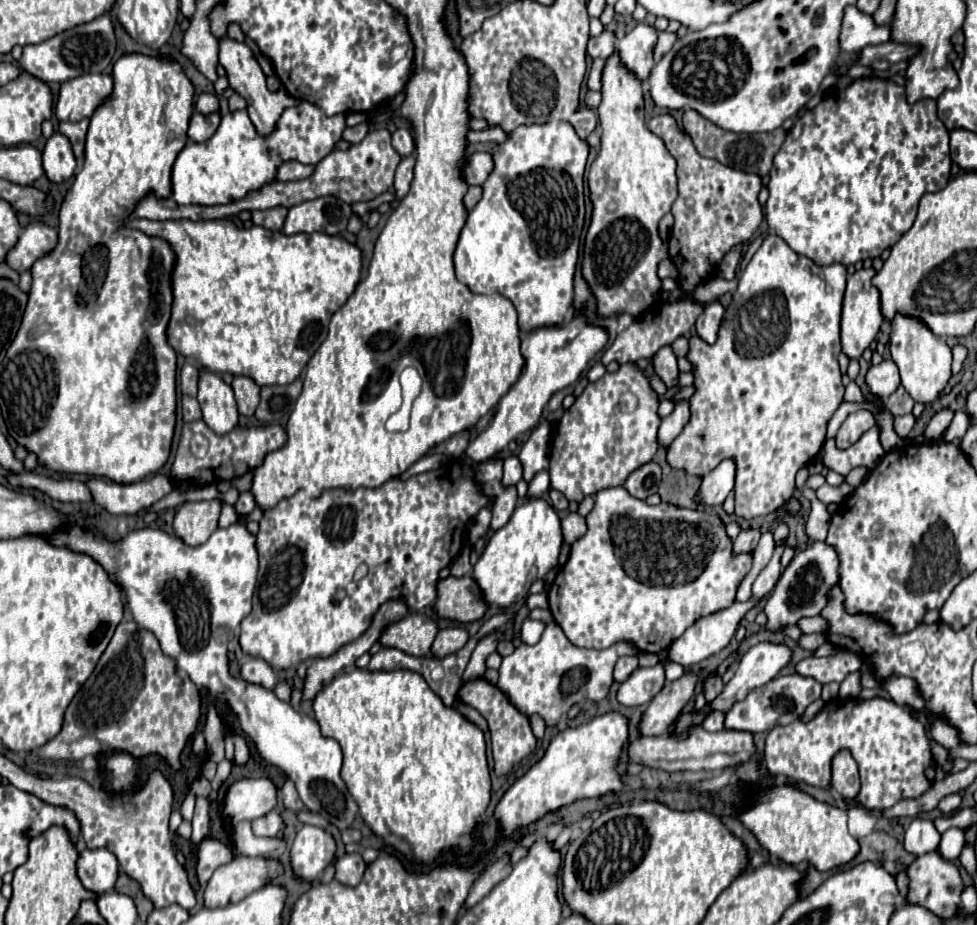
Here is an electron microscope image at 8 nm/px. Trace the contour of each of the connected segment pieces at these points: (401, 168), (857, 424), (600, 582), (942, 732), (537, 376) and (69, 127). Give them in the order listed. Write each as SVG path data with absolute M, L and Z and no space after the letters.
M404 157L400 161L400 165L396 169L396 177L394 177L394 191L396 191L398 199L402 199L410 189L412 171L414 171L414 157Z
M860 409L856 413L850 413L848 419L842 423L842 427L838 429L838 435L836 435L836 445L840 449L846 449L850 447L852 443L856 443L862 433L866 433L872 425L876 423L874 415L868 411L868 409Z
M608 487L604 491L598 491L594 495L594 509L586 515L586 533L576 539L570 547L570 557L566 561L566 565L562 565L560 573L556 575L550 593L548 593L548 603L550 603L550 611L554 615L554 621L562 627L562 631L566 633L566 637L576 645L576 647L586 647L586 649L606 649L618 641L628 641L632 645L638 647L638 651L648 651L648 653L660 653L662 649L668 649L668 645L672 641L676 641L696 619L712 615L716 611L722 611L726 607L730 607L734 603L734 595L736 589L740 585L740 581L744 579L744 575L750 571L752 567L752 555L750 553L742 553L732 557L732 541L728 539L724 525L720 523L720 517L716 515L708 515L706 511L696 511L696 509L682 509L676 505L668 505L668 503L660 503L660 505L648 505L642 499L632 497L624 487Z
M928 715L928 721L930 721L932 737L934 737L942 747L946 747L946 749L954 749L954 747L960 745L958 731L956 731L954 727L950 727L944 719L938 719L938 717Z
M574 317L570 323L560 327L542 327L522 335L522 357L524 357L522 375L518 383L496 405L490 425L480 435L476 435L476 439L470 441L466 455L476 463L488 461L496 453L500 453L510 441L514 441L520 433L534 429L550 397L556 391L572 385L582 375L588 361L598 351L602 351L606 343L608 343L608 333L602 327L588 325L582 317Z
M82 119L82 121L78 121L78 123L70 123L70 121L60 123L60 133L66 135L66 137L70 139L70 143L72 143L78 169L80 169L82 163L84 163L84 141L86 141L88 123L90 123L90 119Z

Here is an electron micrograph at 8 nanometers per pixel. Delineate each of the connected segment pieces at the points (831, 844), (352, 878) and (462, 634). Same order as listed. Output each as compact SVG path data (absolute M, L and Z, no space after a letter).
M774 785L764 793L756 791L752 803L754 807L740 815L744 827L748 827L772 855L778 855L790 865L808 863L818 871L830 871L850 863L860 851L858 841L846 829L848 815L840 807L816 801L790 785Z
M346 853L344 857L340 857L336 861L336 879L342 885L354 887L360 883L364 869L366 869L366 863L364 863L360 853Z
M448 627L448 629L442 629L438 631L434 643L432 643L432 655L436 659L442 659L458 649L462 649L468 641L468 631L462 629L462 627Z

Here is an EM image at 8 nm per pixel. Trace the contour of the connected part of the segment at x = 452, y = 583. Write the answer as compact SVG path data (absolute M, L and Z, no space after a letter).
M446 577L436 583L436 603L434 611L442 619L472 623L482 619L486 613L486 603L480 589L472 577Z

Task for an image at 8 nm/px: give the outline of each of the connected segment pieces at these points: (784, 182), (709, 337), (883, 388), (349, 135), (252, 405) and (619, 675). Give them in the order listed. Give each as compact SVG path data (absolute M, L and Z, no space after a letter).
M878 77L856 79L844 91L840 91L840 93L836 93L832 97L824 97L814 109L806 111L806 115L800 117L794 123L794 127L788 131L788 137L782 143L780 151L776 153L776 159L774 159L774 165L772 165L772 171L770 171L770 183L768 183L770 197L768 197L768 203L764 207L766 221L768 221L768 227L776 235L780 235L790 245L792 251L812 259L820 267L832 265L832 263L854 265L856 261L874 259L874 257L880 257L882 251L890 249L912 227L912 223L916 219L920 197L924 193L936 193L936 191L940 191L940 189L944 189L948 185L950 165L952 165L952 161L950 161L950 151L948 151L948 129L938 119L934 99L920 99L914 105L910 105L906 101L904 87L900 87L900 85L892 83L892 81L878 79Z
M712 301L704 307L702 315L698 317L696 321L696 333L708 341L708 343L714 343L716 341L716 333L718 333L718 327L722 323L722 317L724 317L724 307L720 305L720 301Z
M886 359L880 365L872 365L866 375L866 383L868 383L872 395L886 399L900 385L900 375L898 375L896 363L892 363L892 359Z
M360 123L360 125L356 125L356 127L346 127L342 137L344 137L348 143L360 143L360 141L366 137L366 133L368 133L368 123Z
M234 377L232 389L234 389L236 403L238 403L238 411L246 417L254 415L258 401L260 401L260 387L248 377Z
M620 657L614 667L614 681L626 681L634 669L638 669L638 657Z

